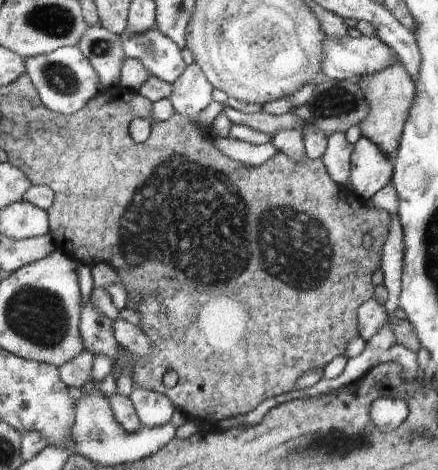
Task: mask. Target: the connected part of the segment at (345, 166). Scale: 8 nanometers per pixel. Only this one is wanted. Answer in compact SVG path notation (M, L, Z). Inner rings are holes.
M334 132L327 139L322 162L328 175L339 185L347 186L349 184L353 150L354 145L346 140L344 132Z

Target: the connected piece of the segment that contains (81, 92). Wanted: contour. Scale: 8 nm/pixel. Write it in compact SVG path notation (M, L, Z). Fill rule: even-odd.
M60 47L42 56L34 56L24 61L26 74L32 81L38 96L50 112L68 116L82 110L96 94L100 94L105 87L100 82L98 74L90 66L88 58L76 47Z

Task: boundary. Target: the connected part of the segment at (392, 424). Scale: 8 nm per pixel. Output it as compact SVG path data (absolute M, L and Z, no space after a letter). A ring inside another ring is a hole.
M378 398L370 406L370 420L380 432L394 432L408 413L408 404L402 398Z

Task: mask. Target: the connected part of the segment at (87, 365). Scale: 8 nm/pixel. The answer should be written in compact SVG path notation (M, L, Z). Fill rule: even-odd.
M80 352L76 358L58 368L59 376L68 388L87 390L96 386L92 376L92 365L93 354Z

